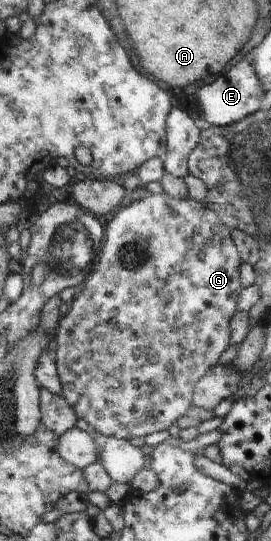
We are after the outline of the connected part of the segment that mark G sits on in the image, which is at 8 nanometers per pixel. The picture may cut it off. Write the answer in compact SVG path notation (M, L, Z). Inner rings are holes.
M163 192L149 195L123 207L108 222L103 249L97 255L94 272L91 273L90 279L85 280L78 288L69 312L61 319L57 330L52 334L57 343L57 349L52 356L61 382L61 394L70 402L77 416L92 430L122 440L145 437L153 431L167 430L169 425L175 423L175 419L187 413L189 405L193 405L193 395L196 395L198 381L218 365L221 353L229 347L231 318L238 309L238 301L241 297L239 253L235 249L235 243L231 241L227 225L223 225L222 219L217 219L217 215L211 209L207 209L202 202L189 197L172 198Z

